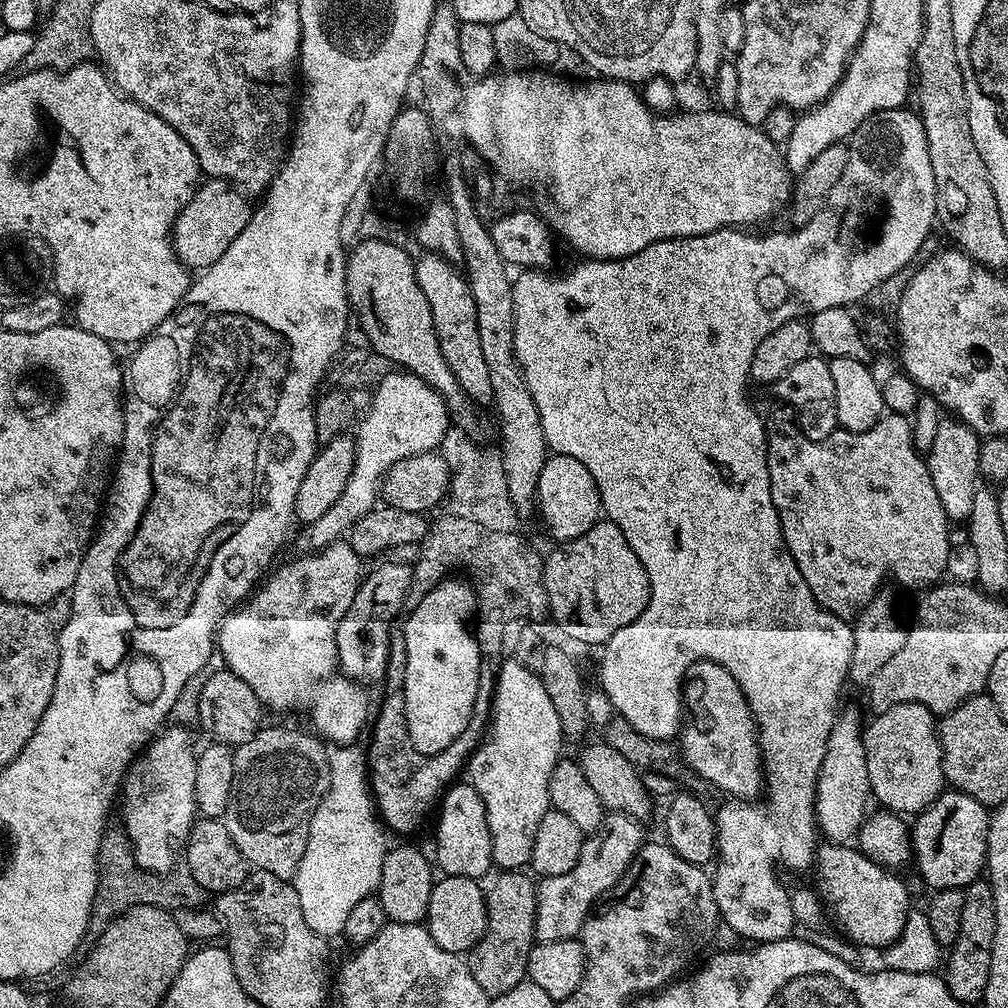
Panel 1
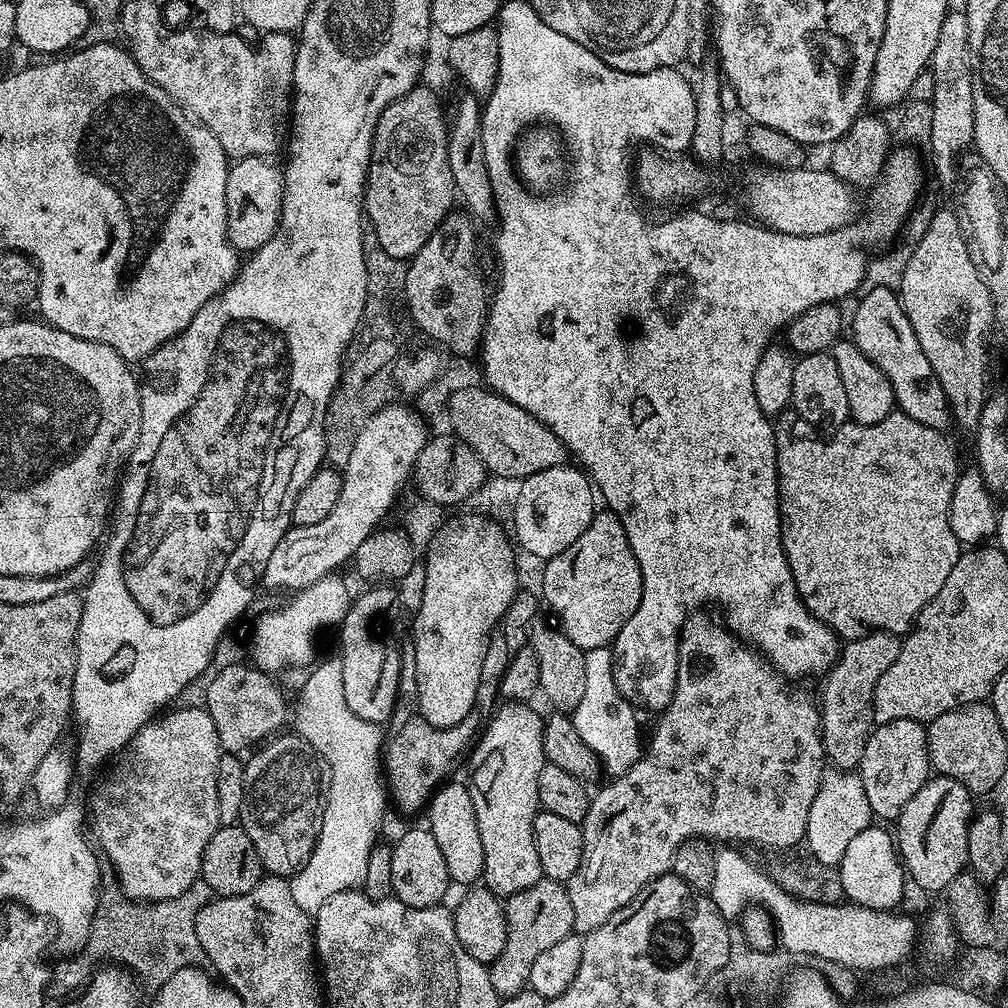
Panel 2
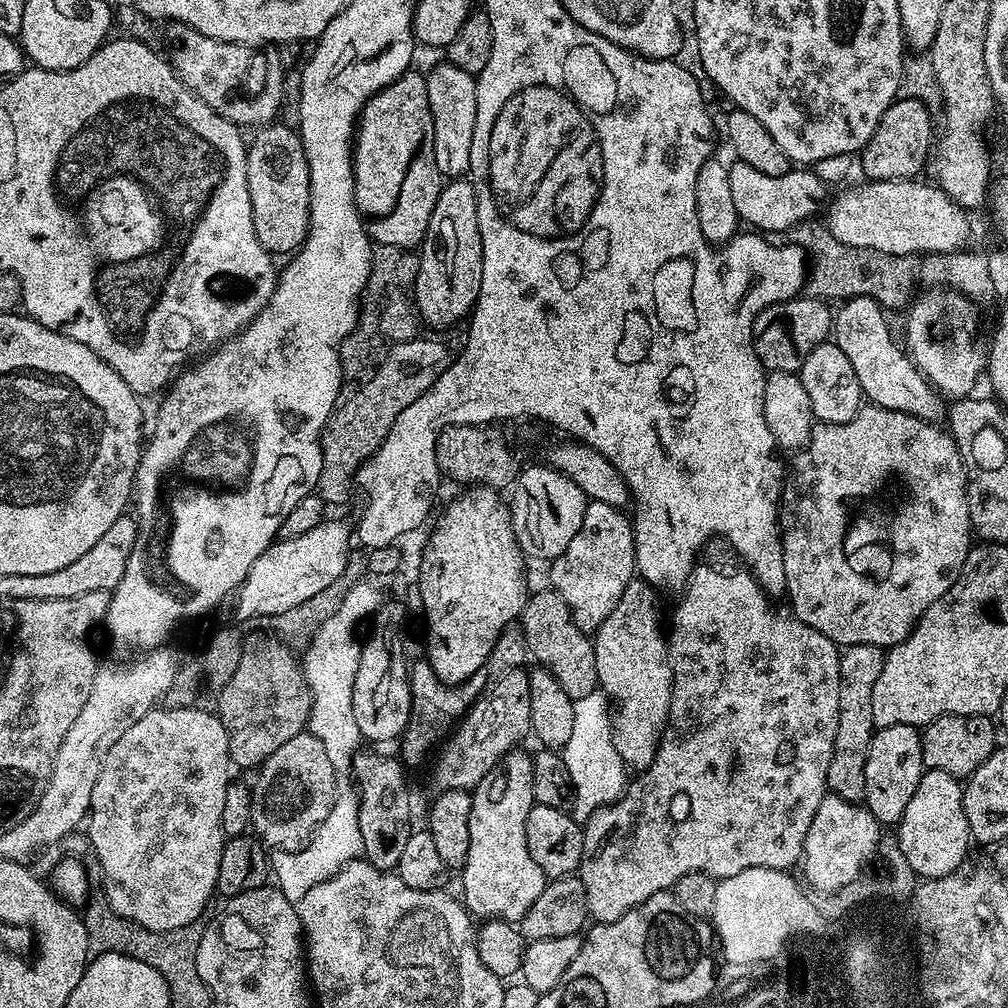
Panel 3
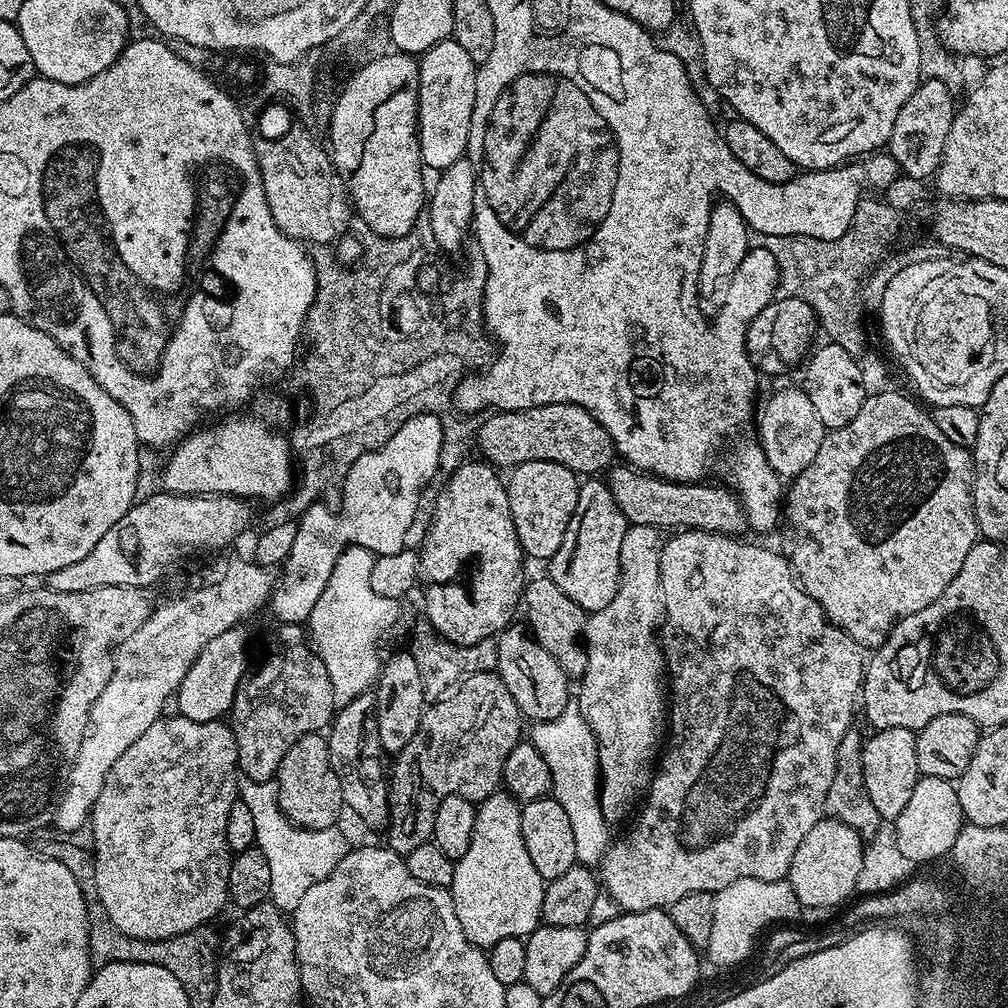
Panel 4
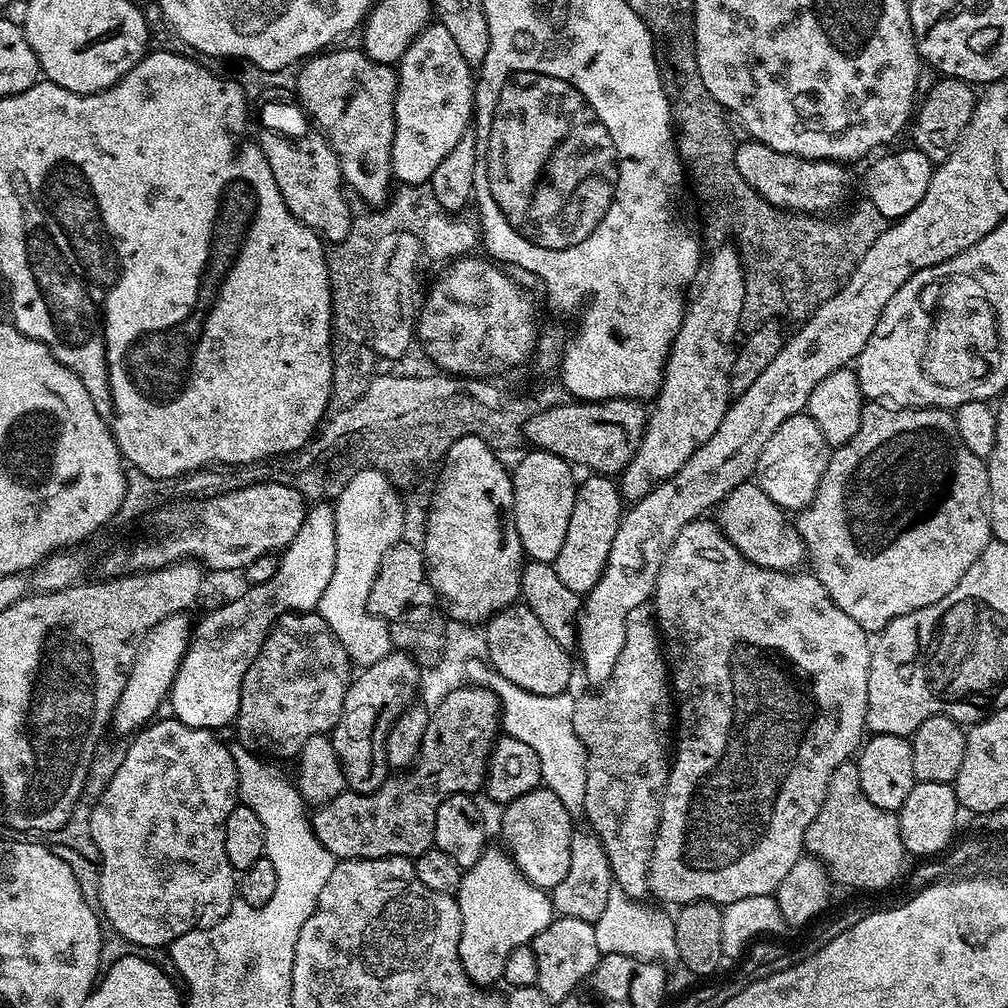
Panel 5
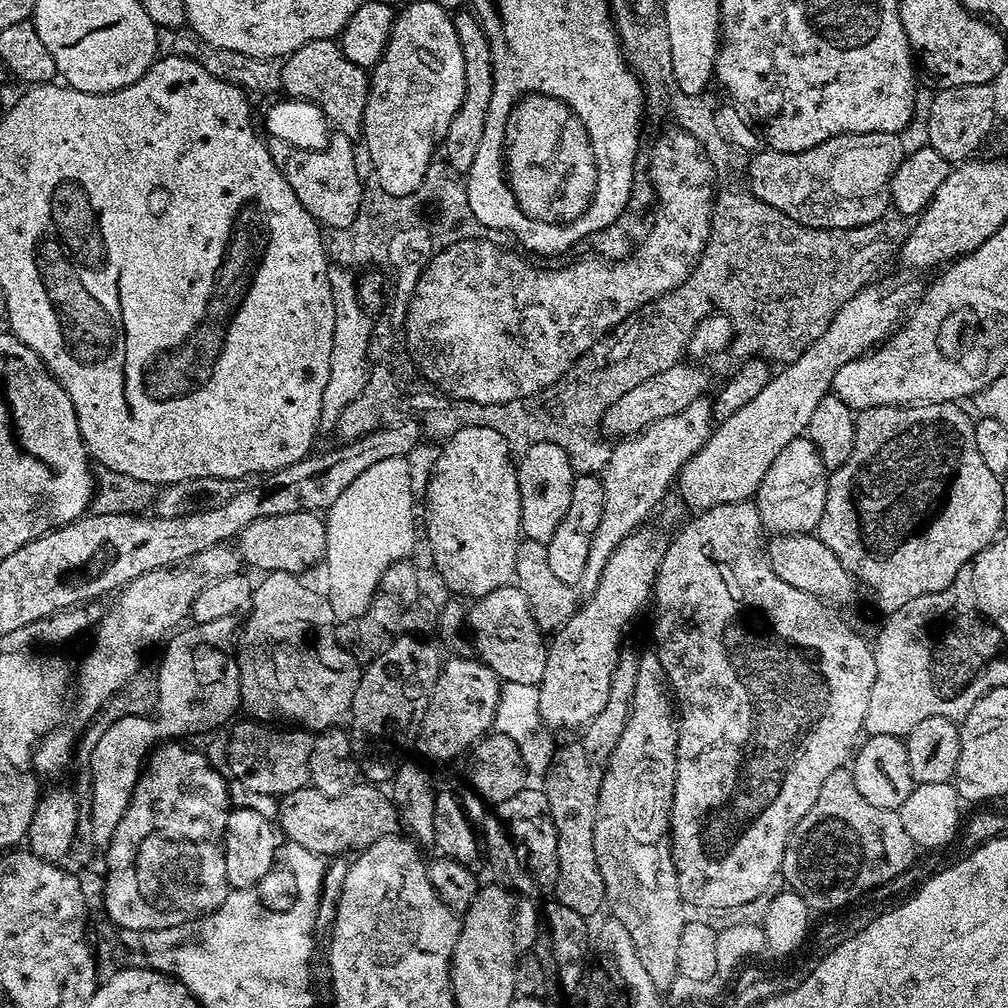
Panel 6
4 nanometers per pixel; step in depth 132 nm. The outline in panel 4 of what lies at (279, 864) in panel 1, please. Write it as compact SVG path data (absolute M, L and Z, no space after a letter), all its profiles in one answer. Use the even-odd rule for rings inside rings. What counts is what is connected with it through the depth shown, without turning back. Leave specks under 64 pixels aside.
M321 733L306 734L298 738L298 742L290 746L290 750L286 750L286 758L282 758L278 766L274 783L276 805L284 812L284 817L297 828L308 828L312 832L331 828L337 823L340 812L345 811L342 786L330 762L327 739Z

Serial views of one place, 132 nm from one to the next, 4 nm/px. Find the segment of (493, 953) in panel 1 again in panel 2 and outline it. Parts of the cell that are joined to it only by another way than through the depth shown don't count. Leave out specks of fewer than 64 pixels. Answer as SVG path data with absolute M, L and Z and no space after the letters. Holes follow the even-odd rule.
M541 878L534 886L507 897L504 913L506 947L493 964L487 965L490 986L494 986L496 995L501 998L525 991L534 961L550 946L573 935L576 926L576 911L570 902L567 887L561 881L547 878Z

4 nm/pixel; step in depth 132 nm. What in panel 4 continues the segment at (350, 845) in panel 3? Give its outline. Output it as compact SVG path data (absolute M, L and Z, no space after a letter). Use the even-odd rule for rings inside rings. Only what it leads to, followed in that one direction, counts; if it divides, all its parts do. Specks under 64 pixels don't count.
M240 776L238 780L239 803L250 806L250 814L254 817L256 831L255 847L266 854L266 863L270 866L271 903L281 913L290 914L302 902L302 894L314 886L314 882L322 882L342 862L344 855L350 851L350 843L339 832L339 827L323 828L312 832L308 828L297 828L285 817L284 812L276 805L276 785L272 780L254 782L250 778Z

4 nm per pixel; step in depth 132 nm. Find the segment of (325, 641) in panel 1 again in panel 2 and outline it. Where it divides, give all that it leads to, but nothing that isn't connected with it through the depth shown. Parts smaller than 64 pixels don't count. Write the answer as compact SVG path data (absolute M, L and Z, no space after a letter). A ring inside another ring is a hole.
M340 574L323 576L318 582L301 588L291 597L289 604L276 608L273 612L264 612L256 620L256 629L252 632L250 660L260 671L280 674L289 666L311 665L312 643L323 628L339 625L344 619L354 599L348 593L348 584Z

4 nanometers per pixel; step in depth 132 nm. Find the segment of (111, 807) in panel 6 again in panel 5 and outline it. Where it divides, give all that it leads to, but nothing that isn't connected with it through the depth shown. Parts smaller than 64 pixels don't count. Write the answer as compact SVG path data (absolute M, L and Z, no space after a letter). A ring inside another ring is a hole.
M283 555L278 561L277 572L269 581L245 587L241 596L206 613L200 625L197 628L195 625L170 693L174 717L186 726L213 730L221 730L227 724L229 727L238 714L242 678L246 678L246 670L250 670L254 658L258 658L260 647L277 618L287 612L315 609L326 591L326 586L302 584L302 570Z

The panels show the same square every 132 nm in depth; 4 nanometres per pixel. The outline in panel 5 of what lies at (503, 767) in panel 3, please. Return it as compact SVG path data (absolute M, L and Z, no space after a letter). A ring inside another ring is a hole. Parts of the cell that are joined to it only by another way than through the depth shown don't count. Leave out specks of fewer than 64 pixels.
M485 847L482 858L461 875L460 889L454 894L462 918L460 961L468 979L481 986L492 986L495 980L499 981L506 970L510 950L531 944L554 918L551 895L530 883L503 847L492 847Z

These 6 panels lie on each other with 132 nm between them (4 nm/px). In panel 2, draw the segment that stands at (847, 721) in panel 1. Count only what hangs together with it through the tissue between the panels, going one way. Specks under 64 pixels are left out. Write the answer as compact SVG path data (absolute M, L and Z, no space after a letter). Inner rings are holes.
M852 770L825 771L824 781L820 783L818 794L810 806L810 818L804 831L807 851L818 862L839 865L840 859L846 854L846 846L861 839L873 827L871 824L874 824L874 817L870 801L866 799L866 790L862 790L859 774Z

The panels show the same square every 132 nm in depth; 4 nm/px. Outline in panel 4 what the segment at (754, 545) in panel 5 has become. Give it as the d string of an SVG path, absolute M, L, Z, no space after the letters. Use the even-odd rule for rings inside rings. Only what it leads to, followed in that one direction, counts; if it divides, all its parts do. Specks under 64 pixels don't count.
M631 466L623 467L613 467L607 473L606 483L614 494L614 502L618 502L618 510L622 510L629 525L654 526L663 530L720 532L724 536L736 536L740 531L745 531L744 506L731 487L719 488L709 482L678 484L675 480L662 480Z

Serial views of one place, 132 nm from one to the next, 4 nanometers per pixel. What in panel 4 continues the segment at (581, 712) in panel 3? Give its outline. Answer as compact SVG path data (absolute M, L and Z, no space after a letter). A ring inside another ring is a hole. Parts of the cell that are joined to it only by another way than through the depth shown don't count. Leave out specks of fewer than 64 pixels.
M569 702L566 710L558 714L558 718L541 720L533 723L531 727L530 743L538 750L538 754L542 754L542 758L546 758L546 766L550 766L551 795L570 817L576 859L581 865L599 865L610 843L610 828L603 818L600 805L601 774L595 734L576 702Z

